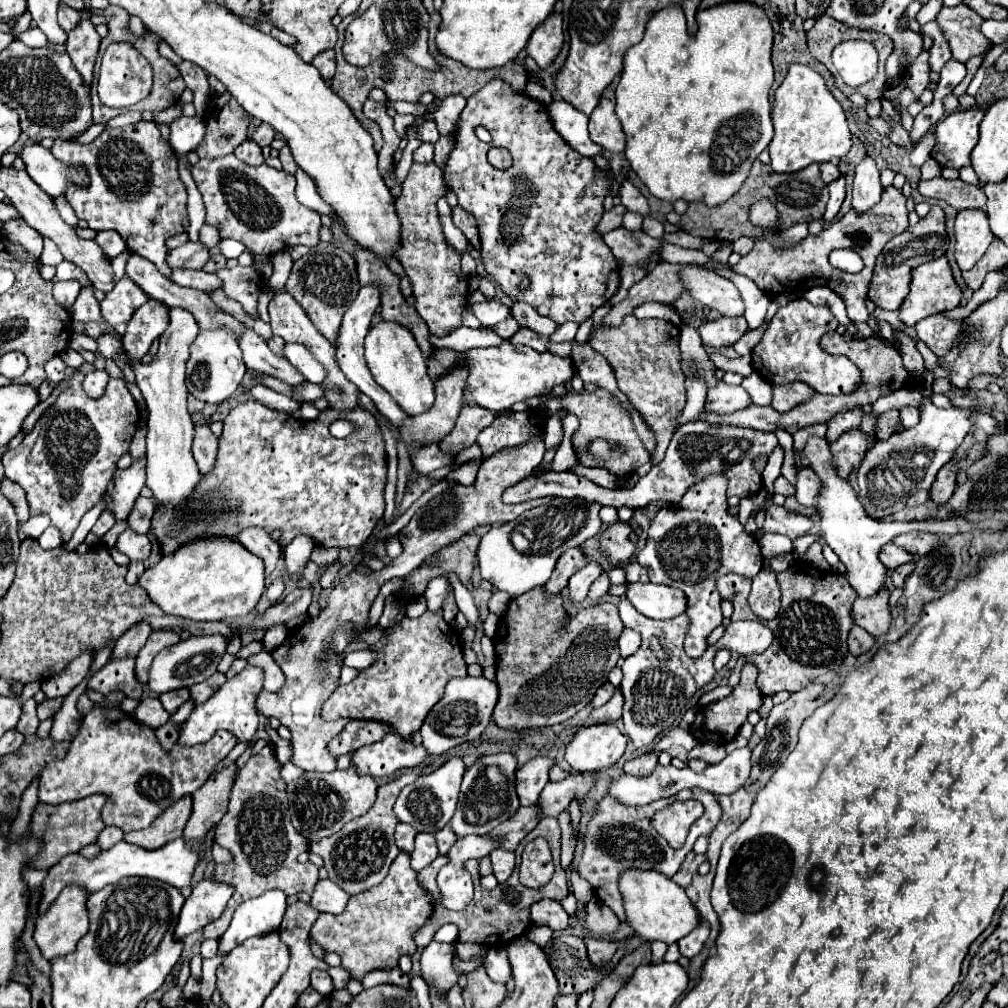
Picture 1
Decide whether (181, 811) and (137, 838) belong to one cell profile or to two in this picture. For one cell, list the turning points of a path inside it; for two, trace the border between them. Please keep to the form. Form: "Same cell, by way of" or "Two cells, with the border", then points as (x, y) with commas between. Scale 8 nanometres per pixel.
Same cell, by way of (160, 830)

